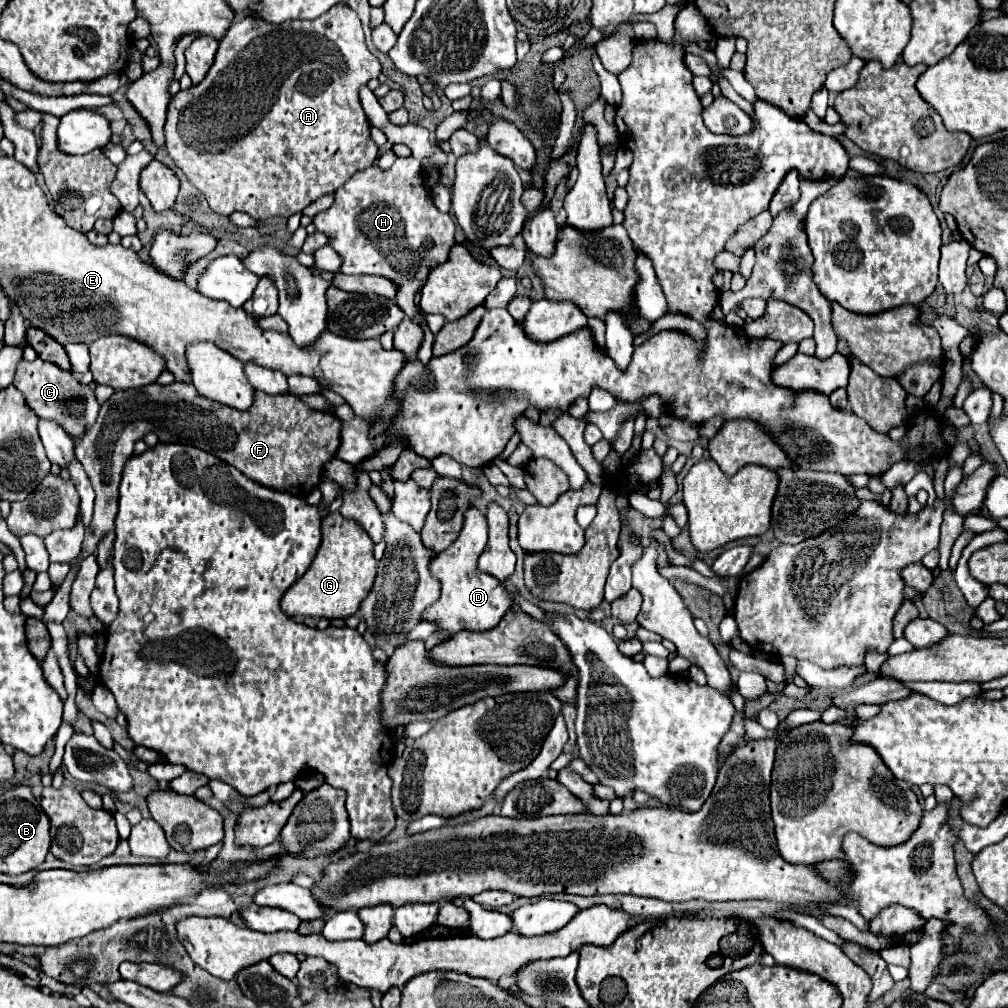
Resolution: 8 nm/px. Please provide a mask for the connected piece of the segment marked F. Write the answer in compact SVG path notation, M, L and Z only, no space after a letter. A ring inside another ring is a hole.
M188 382L172 384L148 384L146 388L114 392L108 402L102 404L96 424L76 446L76 458L82 462L92 488L96 492L94 516L82 552L76 558L80 564L86 556L94 554L102 536L114 530L114 518L118 512L118 484L122 468L132 456L132 444L142 440L148 432L156 432L160 442L178 442L196 446L236 466L244 476L274 490L282 490L300 498L306 498L322 480L324 464L336 456L340 446L342 420L332 412L318 412L302 404L294 394L270 396L254 392L250 410L236 410L226 404L200 396Z

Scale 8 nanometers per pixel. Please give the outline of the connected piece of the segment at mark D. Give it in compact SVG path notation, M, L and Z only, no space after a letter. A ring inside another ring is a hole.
M470 508L466 512L466 520L460 532L460 538L444 552L436 554L430 560L430 574L440 580L442 594L424 612L424 620L438 622L438 630L446 632L444 638L460 632L460 630L490 630L498 624L498 620L510 610L510 596L506 588L494 578L478 570L478 556L486 546L486 518Z

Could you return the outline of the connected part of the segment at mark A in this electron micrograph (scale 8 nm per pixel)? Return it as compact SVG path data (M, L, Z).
M338 4L330 8L322 18L318 20L292 20L286 24L266 24L264 20L258 20L256 16L236 18L226 36L220 40L216 60L206 74L206 78L200 84L190 86L188 90L180 90L176 96L172 96L168 104L168 116L164 124L164 136L166 136L166 152L174 160L174 164L186 174L186 178L204 194L210 208L218 214L230 216L232 212L246 212L254 220L262 222L272 216L292 216L296 212L302 212L308 204L312 204L316 198L322 198L326 194L334 194L336 188L340 188L346 180L350 180L358 170L370 168L378 158L378 146L370 138L370 122L364 114L364 108L360 104L360 88L368 84L370 78L378 78L382 72L382 66L378 58L368 50L364 42L364 32L358 14L346 6Z

